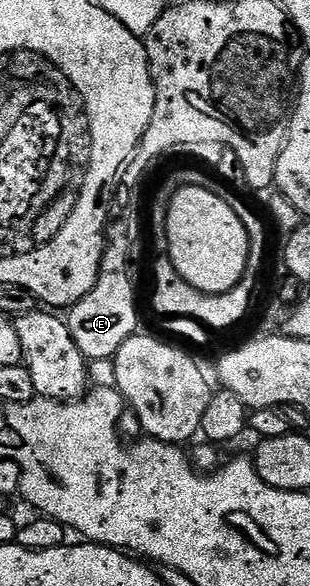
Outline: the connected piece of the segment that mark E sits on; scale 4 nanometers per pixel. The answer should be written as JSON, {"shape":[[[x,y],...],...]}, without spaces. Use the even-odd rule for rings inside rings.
{"shape":[[[108,269],[96,280],[86,297],[72,304],[66,322],[85,359],[112,359],[124,342],[137,334],[140,311],[136,308],[136,293],[137,288],[124,276],[123,270]]]}

